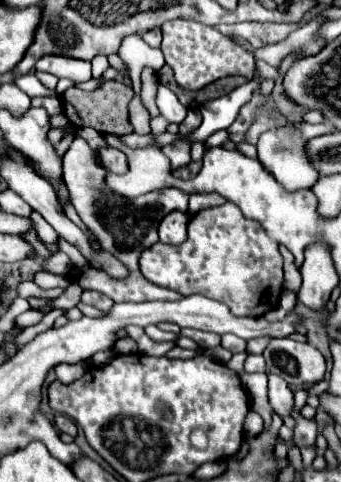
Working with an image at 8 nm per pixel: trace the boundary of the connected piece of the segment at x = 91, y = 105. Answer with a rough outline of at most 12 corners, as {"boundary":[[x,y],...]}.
{"boundary":[[127,86],[69,88],[65,116],[101,134],[129,134]]}

